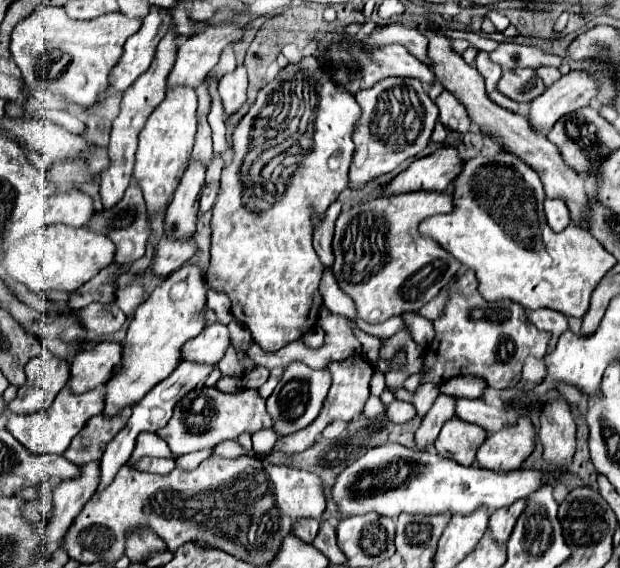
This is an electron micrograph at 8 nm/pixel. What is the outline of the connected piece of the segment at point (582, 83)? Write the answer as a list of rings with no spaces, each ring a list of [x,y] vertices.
[[[571,71],[529,103],[527,119],[535,131],[545,133],[555,125],[557,119],[561,119],[561,115],[589,105],[595,93],[597,85],[585,71]]]

